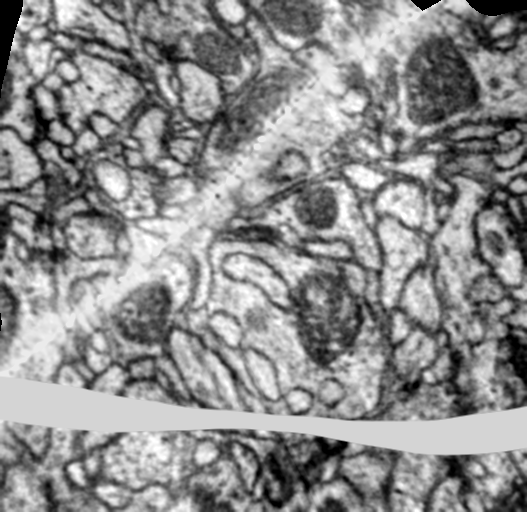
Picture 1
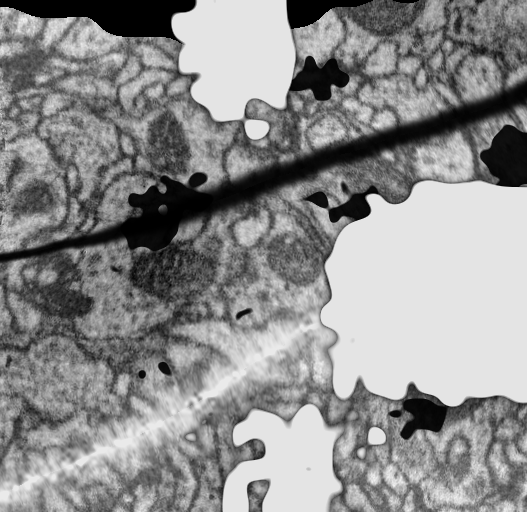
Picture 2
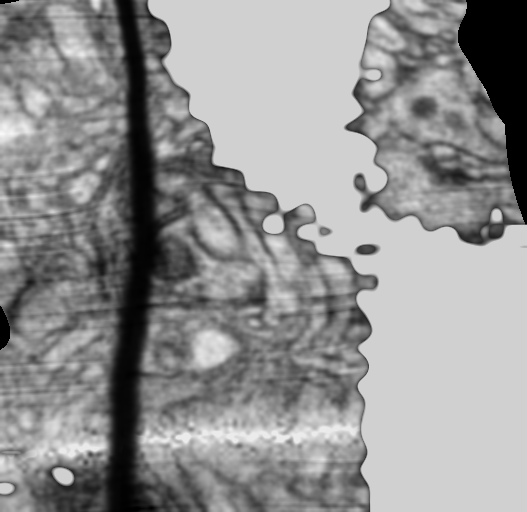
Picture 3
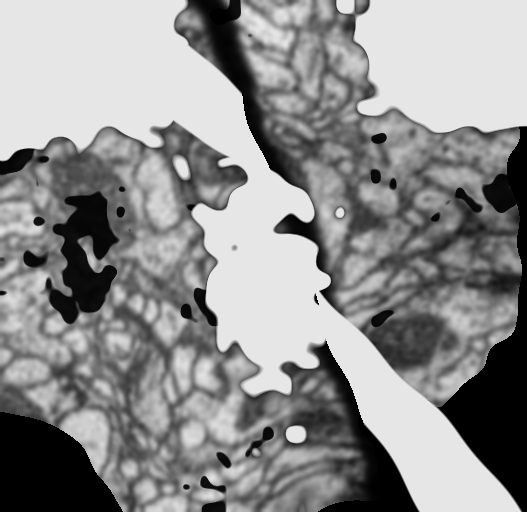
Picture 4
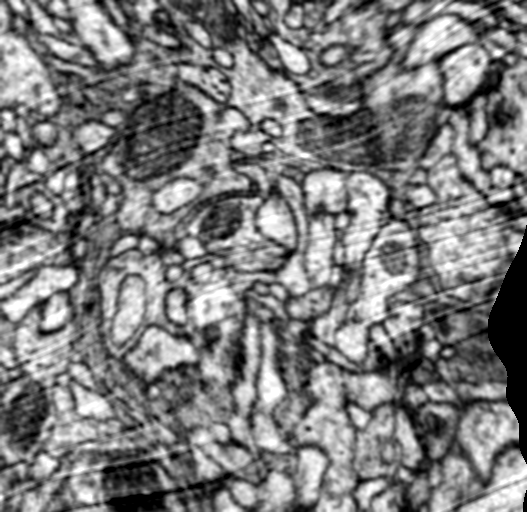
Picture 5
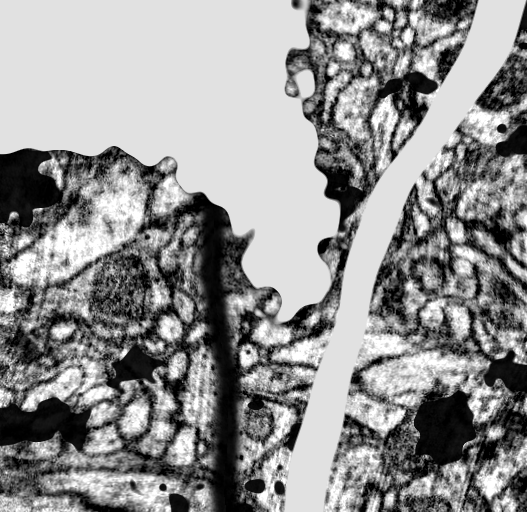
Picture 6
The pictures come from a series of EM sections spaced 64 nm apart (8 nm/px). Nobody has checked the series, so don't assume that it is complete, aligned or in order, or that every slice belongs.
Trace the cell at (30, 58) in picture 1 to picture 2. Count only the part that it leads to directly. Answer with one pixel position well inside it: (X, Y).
(428, 45)

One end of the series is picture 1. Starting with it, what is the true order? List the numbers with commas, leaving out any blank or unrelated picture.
1, 2, 4, 5, 3, 6

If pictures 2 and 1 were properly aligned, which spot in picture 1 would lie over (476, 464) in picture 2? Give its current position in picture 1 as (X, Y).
(512, 58)

